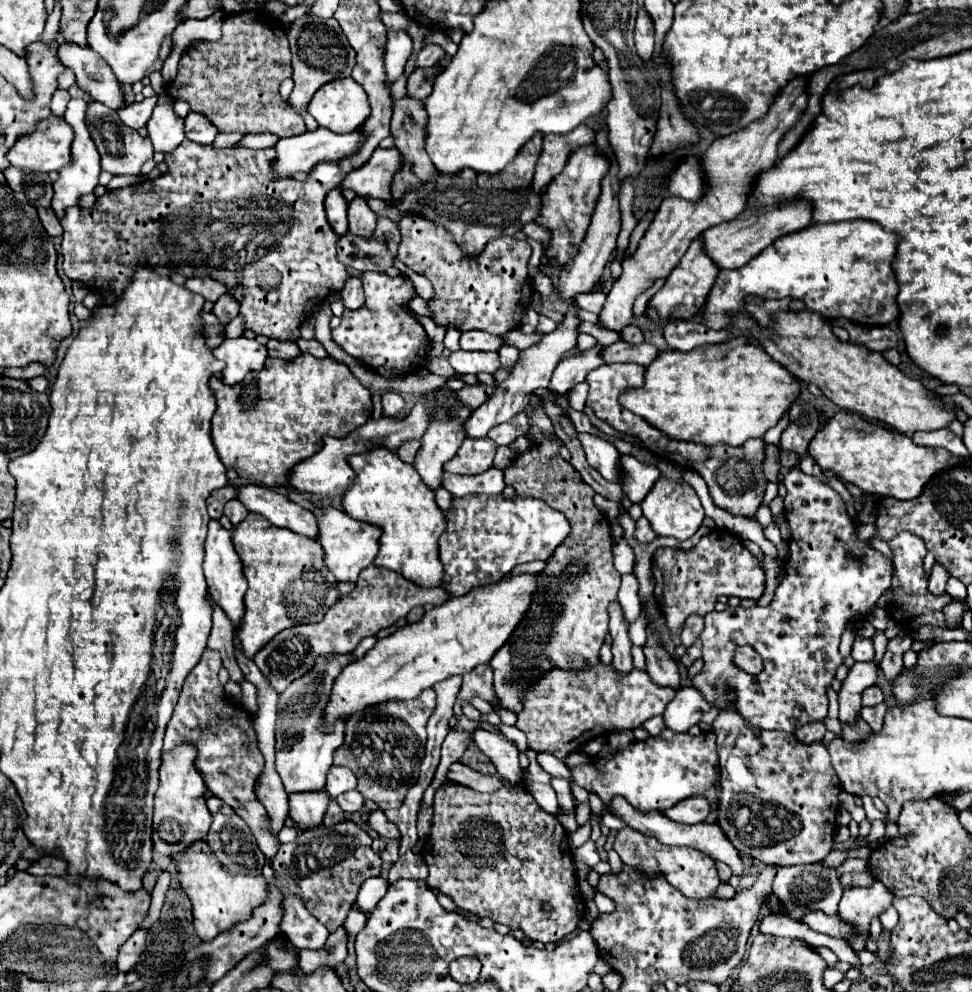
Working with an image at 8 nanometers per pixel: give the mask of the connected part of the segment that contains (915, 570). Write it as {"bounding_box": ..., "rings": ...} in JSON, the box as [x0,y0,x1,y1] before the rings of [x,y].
{"bounding_box":[887,533,951,631],"rings":[[[897,533],[897,537],[893,537],[889,541],[889,547],[893,551],[893,599],[889,601],[887,609],[893,621],[897,621],[905,631],[917,631],[921,625],[931,625],[931,627],[945,627],[945,615],[943,615],[943,607],[947,607],[951,603],[951,595],[941,595],[935,597],[929,589],[927,589],[927,575],[923,569],[923,559],[927,555],[927,547],[923,543],[921,537],[917,537],[915,533]]]}

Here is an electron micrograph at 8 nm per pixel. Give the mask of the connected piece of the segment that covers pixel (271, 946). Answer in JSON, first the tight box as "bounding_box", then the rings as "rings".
{"bounding_box":[267,941,297,971],"rings":[[[269,941],[267,951],[269,951],[269,965],[273,965],[275,971],[297,969],[297,955],[293,953],[293,945],[285,943],[285,947],[277,947],[273,941]]]}

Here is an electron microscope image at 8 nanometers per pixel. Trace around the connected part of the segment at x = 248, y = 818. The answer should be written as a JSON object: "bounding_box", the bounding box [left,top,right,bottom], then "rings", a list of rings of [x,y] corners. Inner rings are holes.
{"bounding_box":[163,649,281,881],"rings":[[[207,649],[203,653],[201,661],[195,665],[195,669],[187,675],[187,679],[183,683],[183,691],[175,705],[173,717],[165,729],[163,751],[169,751],[185,741],[189,741],[197,747],[197,751],[199,751],[197,771],[201,773],[207,789],[215,797],[219,797],[227,805],[231,805],[235,809],[235,813],[241,815],[243,821],[253,829],[253,835],[257,837],[257,843],[267,857],[263,875],[267,881],[273,881],[271,859],[275,857],[281,843],[273,835],[269,835],[269,815],[265,813],[265,807],[257,801],[255,791],[253,791],[255,779],[261,773],[265,761],[261,757],[261,751],[257,749],[253,717],[249,713],[245,713],[241,707],[227,703],[225,691],[217,679],[219,669],[221,669],[219,651]]]}

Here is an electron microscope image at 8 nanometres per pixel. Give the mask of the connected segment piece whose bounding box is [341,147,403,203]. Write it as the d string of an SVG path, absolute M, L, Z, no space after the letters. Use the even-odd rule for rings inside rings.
M379 147L361 169L345 177L341 187L353 189L361 197L373 195L390 203L393 175L401 169L401 165L403 165L403 157L397 147L391 147L391 149Z

